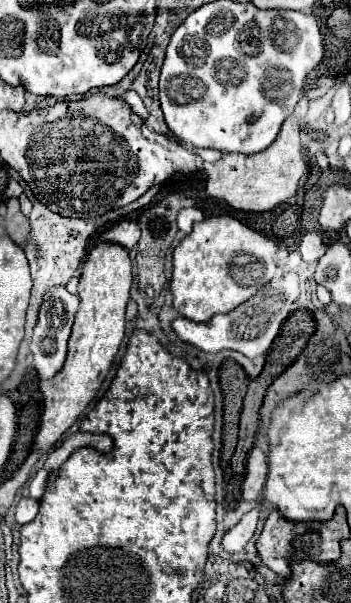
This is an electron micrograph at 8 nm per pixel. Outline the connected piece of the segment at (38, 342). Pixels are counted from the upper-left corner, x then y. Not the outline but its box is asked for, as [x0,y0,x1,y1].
[30,286,80,378]

